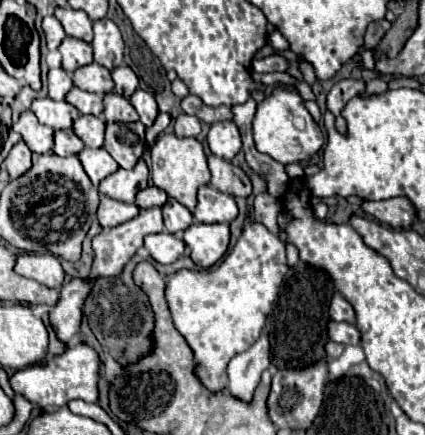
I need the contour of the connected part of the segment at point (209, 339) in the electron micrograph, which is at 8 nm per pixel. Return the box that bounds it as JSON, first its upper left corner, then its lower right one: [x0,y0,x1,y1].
[166,222,288,392]

